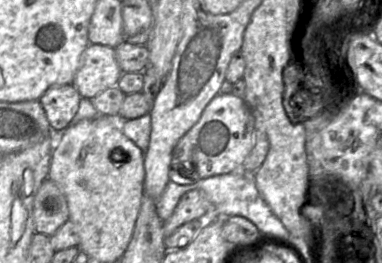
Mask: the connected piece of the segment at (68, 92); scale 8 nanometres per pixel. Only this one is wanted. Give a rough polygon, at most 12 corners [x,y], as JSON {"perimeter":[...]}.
{"perimeter":[[72,84],[39,99],[53,132],[64,132],[81,95]]}

